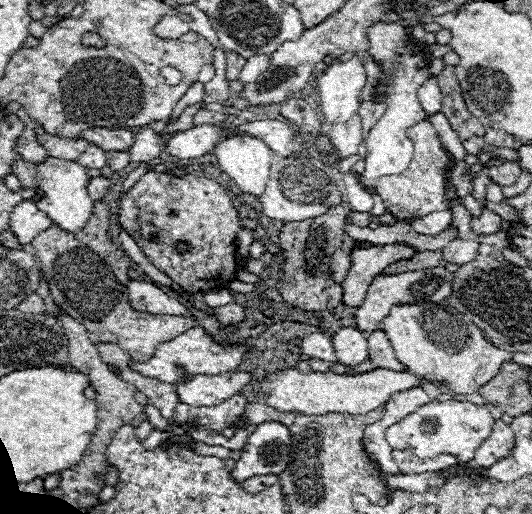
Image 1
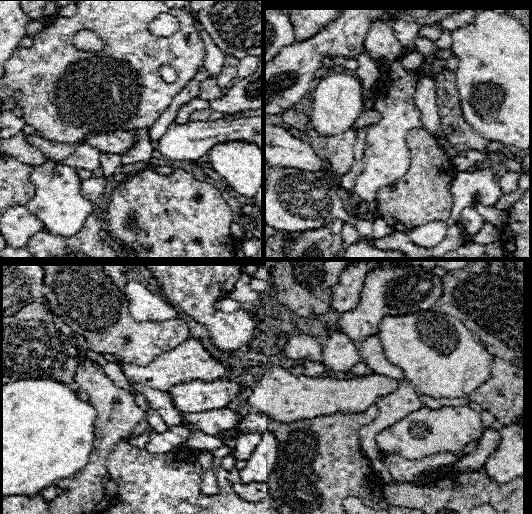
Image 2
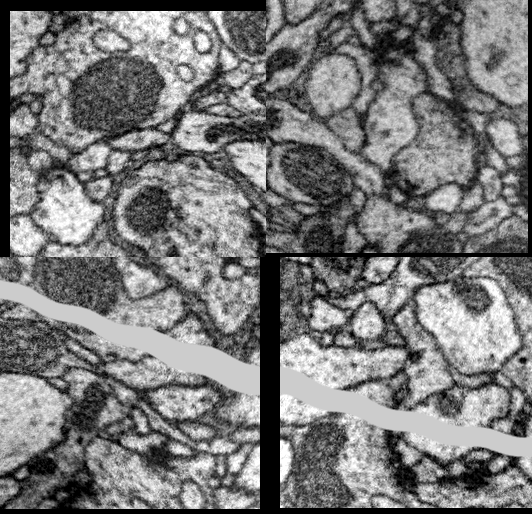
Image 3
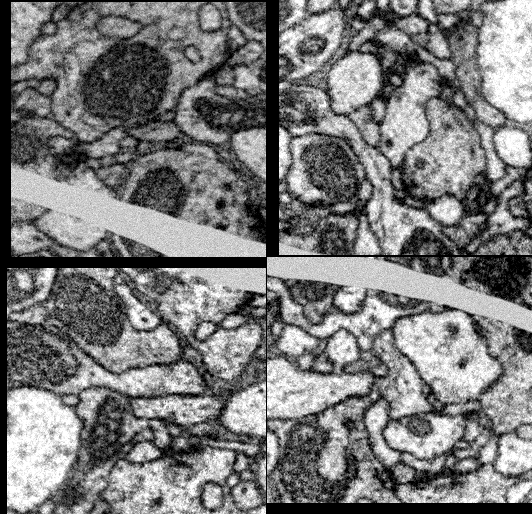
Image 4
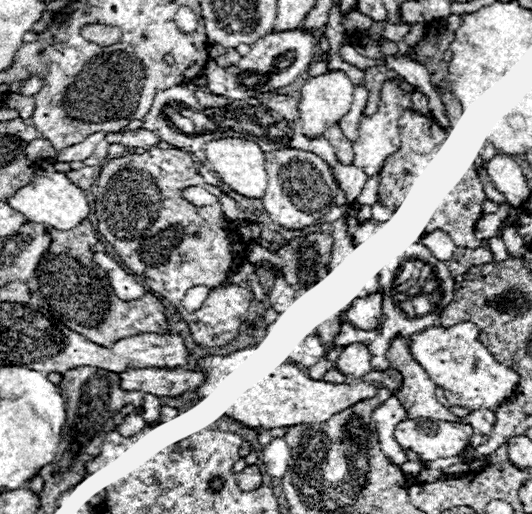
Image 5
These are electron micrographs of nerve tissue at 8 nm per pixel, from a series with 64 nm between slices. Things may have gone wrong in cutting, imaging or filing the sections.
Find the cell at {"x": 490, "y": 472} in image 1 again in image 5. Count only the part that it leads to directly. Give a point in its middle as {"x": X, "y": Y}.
{"x": 525, "y": 454}

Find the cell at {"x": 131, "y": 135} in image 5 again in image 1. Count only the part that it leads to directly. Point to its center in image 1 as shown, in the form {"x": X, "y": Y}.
{"x": 111, "y": 140}

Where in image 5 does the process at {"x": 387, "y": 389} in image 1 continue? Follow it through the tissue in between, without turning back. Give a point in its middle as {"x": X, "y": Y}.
{"x": 279, "y": 395}

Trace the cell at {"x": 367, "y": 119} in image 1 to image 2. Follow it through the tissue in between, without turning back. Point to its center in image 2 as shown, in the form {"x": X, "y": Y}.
{"x": 371, "y": 118}

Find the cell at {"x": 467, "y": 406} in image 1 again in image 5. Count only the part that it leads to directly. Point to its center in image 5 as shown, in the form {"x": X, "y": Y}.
{"x": 433, "y": 439}

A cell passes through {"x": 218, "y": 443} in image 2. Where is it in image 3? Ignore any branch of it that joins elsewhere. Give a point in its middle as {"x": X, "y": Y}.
{"x": 175, "y": 448}

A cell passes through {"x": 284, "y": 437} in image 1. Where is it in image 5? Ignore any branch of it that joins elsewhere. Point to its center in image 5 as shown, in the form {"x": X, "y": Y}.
{"x": 276, "y": 455}

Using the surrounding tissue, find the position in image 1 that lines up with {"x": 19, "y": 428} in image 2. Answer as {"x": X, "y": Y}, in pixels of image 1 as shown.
{"x": 17, "y": 420}

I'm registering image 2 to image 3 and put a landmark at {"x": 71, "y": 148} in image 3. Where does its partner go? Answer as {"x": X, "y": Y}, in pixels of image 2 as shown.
{"x": 62, "y": 147}

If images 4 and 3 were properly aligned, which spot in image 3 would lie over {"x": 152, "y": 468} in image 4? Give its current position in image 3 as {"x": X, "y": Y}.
{"x": 131, "y": 456}

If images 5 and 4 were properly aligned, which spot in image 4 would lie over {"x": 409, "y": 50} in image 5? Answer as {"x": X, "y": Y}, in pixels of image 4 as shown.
{"x": 435, "y": 40}

